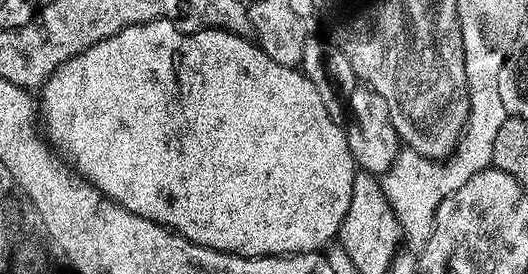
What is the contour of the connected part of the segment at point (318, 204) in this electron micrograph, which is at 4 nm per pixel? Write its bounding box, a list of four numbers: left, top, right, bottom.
[41,21,357,257]

